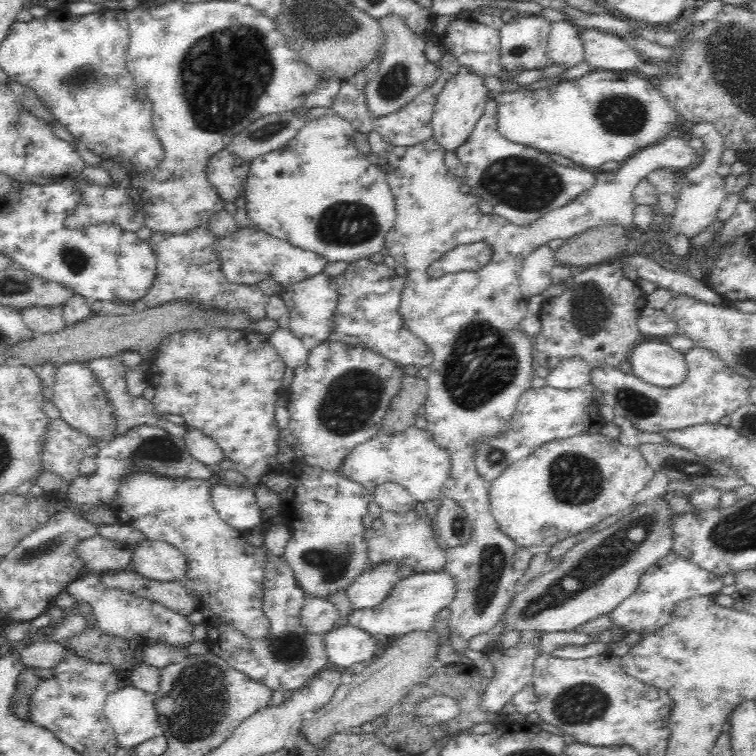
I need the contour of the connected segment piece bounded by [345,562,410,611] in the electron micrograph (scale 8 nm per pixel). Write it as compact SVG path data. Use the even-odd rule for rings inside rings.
M384 562L380 566L369 568L345 588L349 608L354 611L374 608L386 598L386 593L393 584L408 576L410 573L400 569L395 562Z

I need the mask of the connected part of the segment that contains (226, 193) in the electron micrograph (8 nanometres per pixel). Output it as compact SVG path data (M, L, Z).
M226 148L214 152L205 164L207 183L220 198L233 202L242 190L242 184L246 184L248 171L249 163L237 160Z

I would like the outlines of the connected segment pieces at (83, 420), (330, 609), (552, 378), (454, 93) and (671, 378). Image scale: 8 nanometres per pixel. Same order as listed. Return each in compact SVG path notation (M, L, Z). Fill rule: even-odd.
M86 363L66 364L58 367L53 374L51 387L51 401L58 407L62 419L70 427L97 440L114 440L114 419L111 408L107 403L102 389L95 383L92 371Z
M308 596L301 608L299 623L307 634L323 637L340 622L336 606L328 599Z
M582 358L562 360L556 368L548 371L545 376L546 385L558 390L580 388L590 383L590 372L592 371Z
M461 70L457 75L449 76L442 92L438 95L435 110L431 119L431 134L434 142L442 148L445 154L456 155L456 150L470 138L476 124L483 116L486 101L492 98L492 94L484 87L483 77L469 70Z
M640 340L630 350L631 373L648 384L667 387L678 384L686 376L686 363L680 352L656 340Z

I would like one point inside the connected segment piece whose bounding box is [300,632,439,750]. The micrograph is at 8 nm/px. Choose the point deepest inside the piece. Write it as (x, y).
(411, 659)

